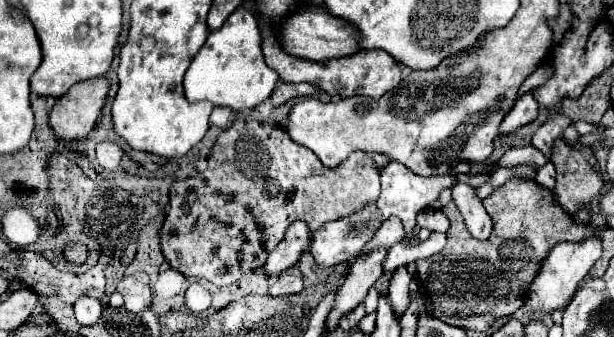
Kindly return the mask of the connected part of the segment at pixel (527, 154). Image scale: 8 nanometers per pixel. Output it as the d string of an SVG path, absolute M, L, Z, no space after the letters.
M532 145L509 149L501 157L501 160L494 165L484 168L481 174L490 173L497 167L511 167L519 164L534 164L542 166L547 162L547 158Z

